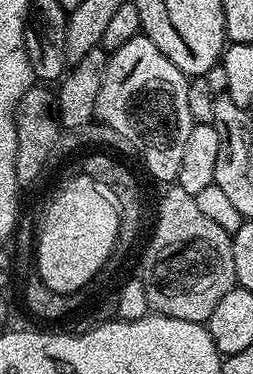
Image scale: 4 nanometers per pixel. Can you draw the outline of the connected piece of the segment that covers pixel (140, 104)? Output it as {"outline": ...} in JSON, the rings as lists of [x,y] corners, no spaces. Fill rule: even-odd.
{"outline":[[[146,35],[135,36],[110,53],[102,90],[98,90],[99,119],[128,139],[132,152],[144,159],[144,168],[156,180],[175,181],[182,162],[182,149],[194,123],[186,99],[189,77],[185,76]]]}

